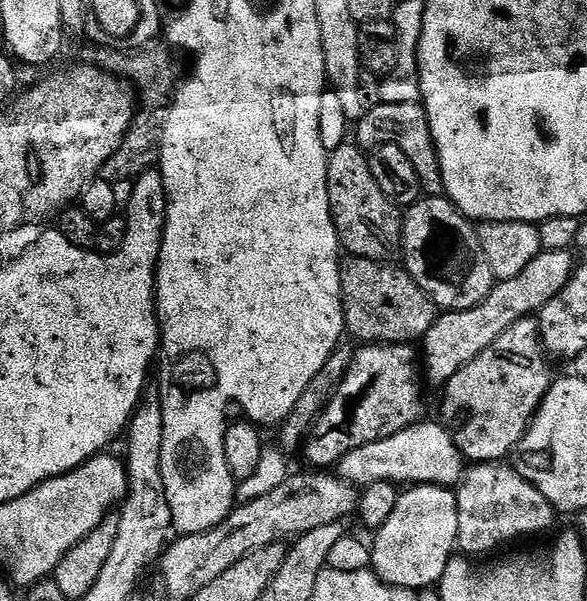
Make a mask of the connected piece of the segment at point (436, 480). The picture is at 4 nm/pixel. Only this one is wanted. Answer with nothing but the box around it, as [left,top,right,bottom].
[337,422,460,489]

